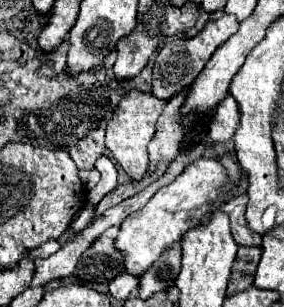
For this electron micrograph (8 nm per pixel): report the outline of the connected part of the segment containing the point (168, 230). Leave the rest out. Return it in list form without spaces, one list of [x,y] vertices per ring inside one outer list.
[[[197,158],[193,160],[169,186],[163,186],[155,192],[155,196],[137,212],[129,214],[123,224],[121,232],[115,240],[115,246],[125,252],[125,270],[129,274],[141,274],[143,270],[151,268],[159,256],[171,248],[181,236],[197,226],[201,218],[211,212],[213,206],[223,206],[231,200],[231,196],[239,196],[247,192],[247,172],[239,168],[239,180],[227,178],[227,170],[221,166],[221,158]]]

